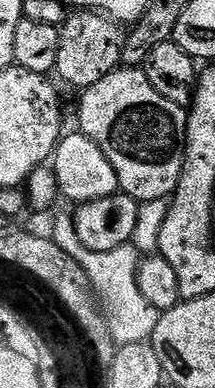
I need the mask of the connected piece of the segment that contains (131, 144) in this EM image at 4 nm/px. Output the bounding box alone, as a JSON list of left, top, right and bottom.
[79,65,188,204]

